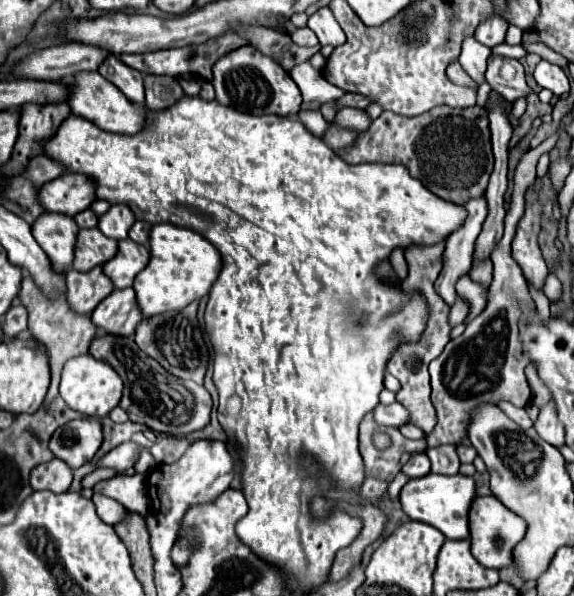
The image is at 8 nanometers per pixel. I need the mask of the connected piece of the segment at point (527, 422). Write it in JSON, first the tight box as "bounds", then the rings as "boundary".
{"bounds":[500,403,534,429],"boundary":[[[500,403],[500,409],[514,421],[514,423],[518,423],[522,429],[530,429],[534,423],[532,423],[532,419],[528,417],[528,413],[526,413],[526,409],[518,409],[518,407],[512,407],[510,403]]]}

